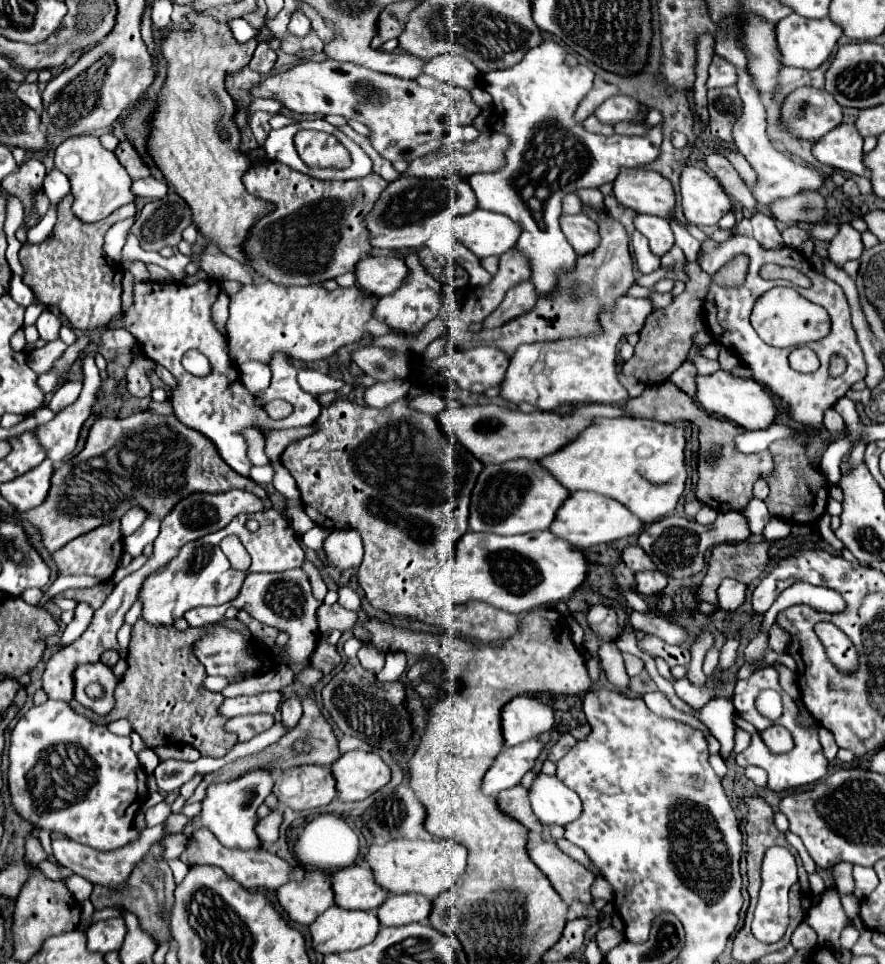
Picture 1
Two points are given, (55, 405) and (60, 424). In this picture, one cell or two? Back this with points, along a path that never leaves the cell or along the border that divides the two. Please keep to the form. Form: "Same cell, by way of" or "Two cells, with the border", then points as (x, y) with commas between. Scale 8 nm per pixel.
Two cells, with the border (55, 413), (60, 412), (62, 408), (65, 408), (66, 406), (73, 404), (78, 399), (78, 396), (81, 394), (83, 388), (83, 381)

